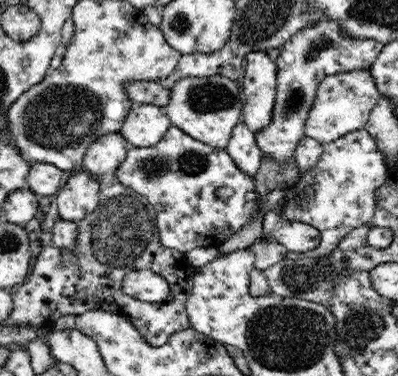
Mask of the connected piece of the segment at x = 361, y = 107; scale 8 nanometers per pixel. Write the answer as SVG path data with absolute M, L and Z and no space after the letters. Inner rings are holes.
M371 69L346 71L345 73L331 74L321 80L316 92L315 102L311 106L304 133L307 137L318 140L322 145L333 142L349 132L363 130L380 98L375 77Z

